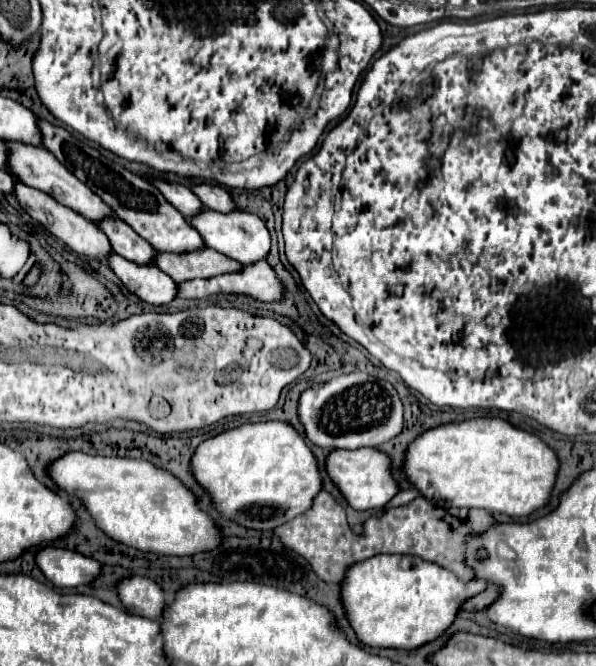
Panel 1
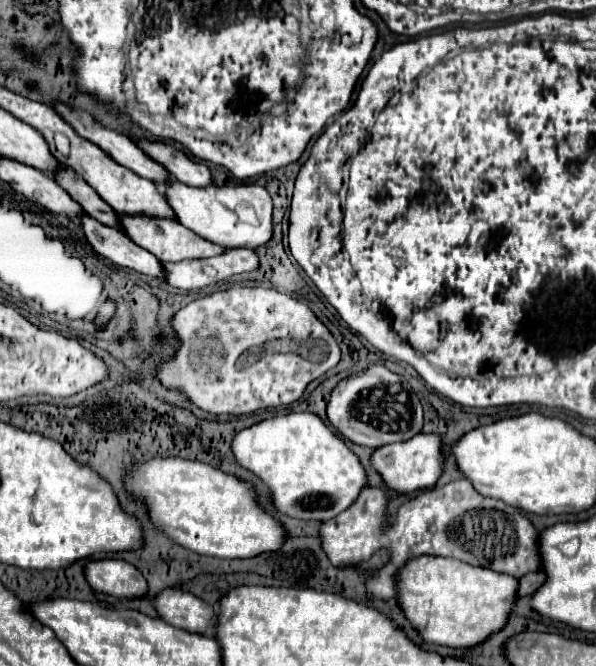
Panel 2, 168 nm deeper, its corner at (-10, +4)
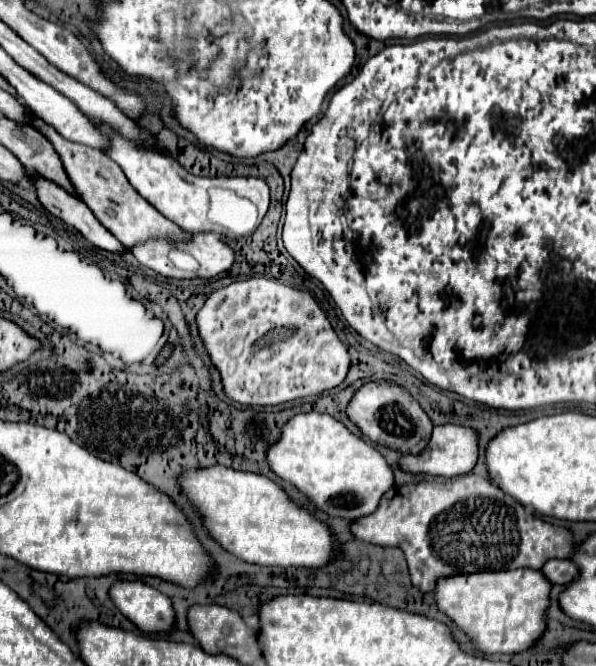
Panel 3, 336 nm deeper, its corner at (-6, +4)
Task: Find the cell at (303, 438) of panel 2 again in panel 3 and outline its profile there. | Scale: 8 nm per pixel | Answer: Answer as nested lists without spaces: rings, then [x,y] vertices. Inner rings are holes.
[[[301,413],[283,427],[281,439],[269,449],[271,469],[293,483],[321,511],[333,517],[359,519],[375,513],[381,497],[393,487],[393,467],[379,449],[327,413]]]

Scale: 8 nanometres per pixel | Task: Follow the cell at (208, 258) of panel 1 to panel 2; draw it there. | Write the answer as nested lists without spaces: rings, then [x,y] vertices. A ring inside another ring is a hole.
[[[121,215],[121,223],[125,225],[125,233],[133,239],[133,243],[137,243],[139,247],[151,251],[159,261],[165,263],[179,263],[185,259],[207,259],[207,257],[217,257],[223,255],[225,249],[199,237],[197,233],[193,233],[191,229],[183,227],[181,223],[171,223],[169,219],[147,219],[147,217],[131,217],[131,215]]]

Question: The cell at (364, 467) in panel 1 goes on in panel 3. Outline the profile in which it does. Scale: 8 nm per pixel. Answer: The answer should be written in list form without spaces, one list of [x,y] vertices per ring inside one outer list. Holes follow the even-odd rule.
[[[441,425],[441,427],[435,427],[429,447],[421,455],[405,455],[401,459],[401,467],[411,473],[457,477],[457,475],[469,473],[475,467],[477,455],[479,455],[479,433],[475,429],[461,427],[461,425]]]

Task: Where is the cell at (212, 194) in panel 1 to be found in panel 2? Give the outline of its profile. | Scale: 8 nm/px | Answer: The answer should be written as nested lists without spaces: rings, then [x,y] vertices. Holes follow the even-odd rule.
[[[137,141],[137,145],[147,155],[151,155],[151,159],[163,163],[169,169],[169,173],[181,183],[189,187],[211,187],[213,185],[213,177],[207,165],[191,161],[185,153],[177,151],[175,147],[163,145],[163,143],[149,143],[149,141]]]

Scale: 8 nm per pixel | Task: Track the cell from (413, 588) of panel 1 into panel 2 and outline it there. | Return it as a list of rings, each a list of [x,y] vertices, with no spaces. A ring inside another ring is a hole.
[[[419,555],[415,559],[409,559],[395,573],[395,599],[407,621],[415,627],[415,631],[425,643],[447,647],[473,647],[481,643],[487,635],[499,631],[505,625],[507,615],[515,603],[515,587],[517,579],[511,575],[473,567],[469,563],[461,563],[459,559],[445,559],[433,555]]]

